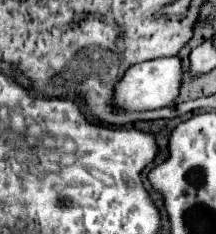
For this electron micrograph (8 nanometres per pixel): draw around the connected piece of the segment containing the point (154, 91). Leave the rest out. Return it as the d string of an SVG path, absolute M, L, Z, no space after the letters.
M177 56L141 62L137 66L131 66L123 76L123 80L117 84L113 104L125 110L153 110L153 108L171 106L173 100L179 96L181 80L183 80L183 66Z

